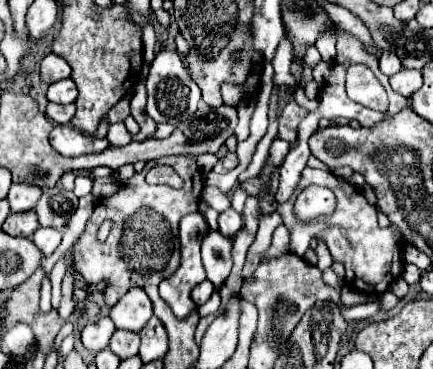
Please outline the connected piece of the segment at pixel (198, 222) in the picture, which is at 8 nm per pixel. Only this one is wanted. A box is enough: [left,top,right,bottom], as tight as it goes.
[159,212,209,318]

